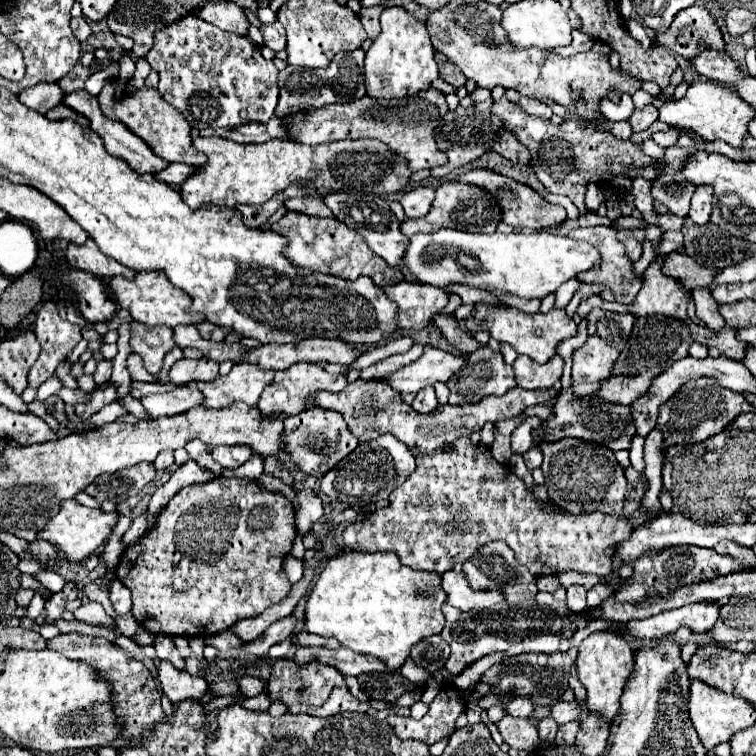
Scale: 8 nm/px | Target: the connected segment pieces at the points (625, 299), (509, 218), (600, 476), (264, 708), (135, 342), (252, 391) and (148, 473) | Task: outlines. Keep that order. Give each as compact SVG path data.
M608 226L576 228L576 230L572 230L572 238L590 242L590 244L592 244L594 248L598 248L598 252L600 252L600 264L594 266L594 268L590 268L588 272L580 272L578 278L580 278L582 282L594 282L594 284L612 286L612 292L616 294L616 300L622 302L622 304L630 304L630 302L636 298L636 294L638 294L638 290L640 290L640 286L642 286L642 280L638 280L638 278L632 276L632 262L628 260L626 250L624 250L622 242L620 242L618 236L616 236L616 230L612 230L612 228L608 228Z
M474 168L474 170L466 170L462 172L458 178L458 182L466 182L466 184L476 184L484 190L488 190L494 200L498 202L500 206L500 212L502 212L502 222L514 226L514 228L534 228L534 230L540 230L544 226L554 226L562 220L566 220L566 210L562 206L554 206L550 202L546 202L536 190L532 190L530 186L526 184L520 184L512 178L506 178L502 174L496 174L494 170L486 170L486 168Z
M526 420L512 432L512 452L528 452L530 448L538 446L544 454L542 472L546 476L546 488L550 500L570 514L580 512L604 512L612 516L622 514L622 500L626 494L626 480L622 466L616 462L612 450L598 448L588 440L576 438L562 438L556 442L540 442L536 444L530 434L530 422Z
M264 692L255 697L243 701L243 703L238 703L248 710L256 710L257 712L267 712L270 706L268 696Z
M132 322L130 332L130 348L132 352L142 356L144 368L150 374L158 374L162 370L162 360L166 352L170 352L172 346L172 328L158 324L158 326L144 326Z
M234 364L228 376L218 376L212 382L192 382L204 394L206 408L224 408L228 404L246 402L254 406L262 390L272 382L274 370L260 370L254 364Z
M148 462L136 464L132 468L126 468L126 470L120 470L114 474L98 476L92 484L88 484L88 488L84 492L90 494L92 498L96 498L98 502L110 500L110 502L118 504L122 500L136 496L154 478L154 472L156 470Z

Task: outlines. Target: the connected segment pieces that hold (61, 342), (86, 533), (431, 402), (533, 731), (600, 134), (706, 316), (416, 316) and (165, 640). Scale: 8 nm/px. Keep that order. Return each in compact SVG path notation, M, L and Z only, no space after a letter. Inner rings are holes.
M44 302L44 304L40 306L40 310L38 310L38 314L36 314L34 334L36 334L36 340L40 342L40 346L42 346L42 352L40 352L38 360L34 362L34 366L30 368L30 374L28 374L28 388L22 392L22 400L24 400L26 404L30 404L32 400L36 400L36 392L38 392L40 384L42 384L48 376L52 376L54 370L56 370L62 362L68 360L72 348L74 348L74 346L80 342L80 338L82 338L80 326L70 324L68 320L60 318L58 308L56 308L54 302Z
M64 500L60 504L58 514L54 514L48 524L38 530L38 540L46 540L52 546L56 546L70 564L80 564L84 562L90 554L94 554L106 540L106 536L112 532L114 524L118 520L118 512L112 514L102 514L100 510L92 510L86 506L80 506L76 500Z
M432 386L422 388L422 390L416 394L414 402L412 402L412 408L414 408L416 412L420 412L420 414L428 414L428 412L432 412L436 406L438 406L438 400L436 400L436 394L434 394L434 388L432 388Z
M504 716L496 726L498 726L504 742L506 742L510 748L518 748L518 750L528 750L528 752L532 752L532 750L540 744L538 720L536 720L536 718Z
M502 98L494 100L492 114L496 114L504 128L510 130L526 148L532 152L532 168L538 176L538 180L548 188L552 194L564 194L568 196L580 210L580 214L586 212L584 206L584 192L588 182L602 182L604 176L624 176L626 166L644 166L652 164L654 158L648 158L638 144L632 144L628 140L618 140L614 134L604 132L592 124L582 124L580 120L564 120L560 126L552 124L550 120L542 120L536 116L530 116L522 112L514 102Z
M694 288L692 298L694 298L694 304L696 304L696 316L712 332L720 332L726 324L724 324L724 318L720 316L720 312L718 312L718 302L712 298L708 288Z
M400 280L394 286L384 288L386 296L398 304L398 324L406 330L420 332L430 324L434 314L438 314L446 302L448 294L440 288L420 286Z
M158 634L153 646L159 659L171 662L179 670L184 669L184 660L176 648L172 636Z

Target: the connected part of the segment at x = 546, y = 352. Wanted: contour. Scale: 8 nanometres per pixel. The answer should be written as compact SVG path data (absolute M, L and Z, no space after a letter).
M476 304L472 314L464 320L468 332L474 336L478 330L486 330L490 332L492 338L496 338L498 342L506 342L510 344L518 354L526 354L530 356L532 360L544 364L550 360L550 356L556 354L556 344L564 338L570 338L576 334L576 324L570 316L566 316L564 310L560 308L552 308L550 312L542 314L542 312L536 312L536 314L526 314L518 308L508 308L506 304Z

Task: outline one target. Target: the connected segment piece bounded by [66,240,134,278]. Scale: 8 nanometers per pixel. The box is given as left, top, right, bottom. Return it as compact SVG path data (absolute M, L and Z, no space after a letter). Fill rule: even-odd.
M88 240L84 246L68 244L66 248L66 262L72 268L78 268L82 272L90 272L96 278L112 278L112 276L124 276L134 278L134 270L122 266L118 260L106 256L92 240Z

